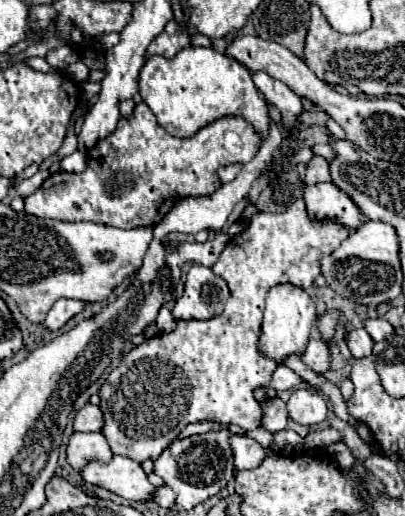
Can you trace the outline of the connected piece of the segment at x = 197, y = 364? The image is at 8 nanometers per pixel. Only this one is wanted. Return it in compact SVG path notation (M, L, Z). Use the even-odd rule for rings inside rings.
M298 198L286 212L256 212L248 226L234 236L212 270L228 282L230 300L224 306L224 312L210 320L176 320L176 328L172 332L162 332L160 336L152 336L140 346L132 348L124 354L118 368L114 368L106 384L102 386L100 410L104 414L102 434L110 444L110 450L120 456L128 456L136 462L156 460L176 438L178 434L192 422L216 420L220 424L238 424L244 430L254 430L260 426L262 410L254 400L254 388L270 386L270 378L276 370L274 362L268 362L264 354L256 350L256 342L260 336L264 300L270 288L278 284L294 284L298 288L310 288L314 278L320 274L320 260L328 256L334 248L342 244L350 236L346 226L340 226L332 220L316 220L308 214L306 204Z

